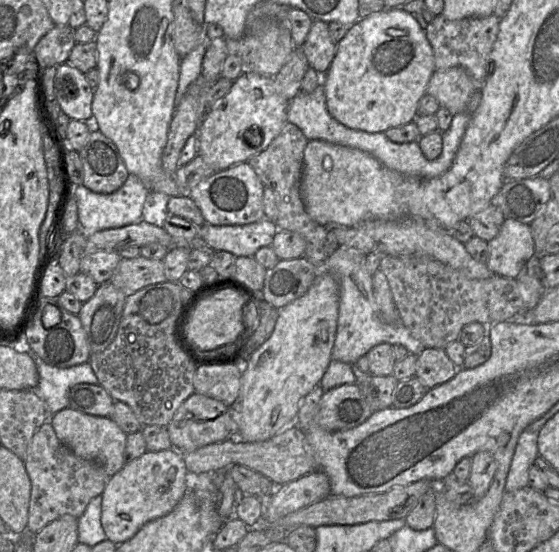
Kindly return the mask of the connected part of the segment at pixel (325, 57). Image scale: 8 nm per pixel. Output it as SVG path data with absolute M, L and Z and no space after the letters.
M313 21L301 47L310 68L321 75L324 75L330 68L337 47L330 37L328 25L323 21Z

